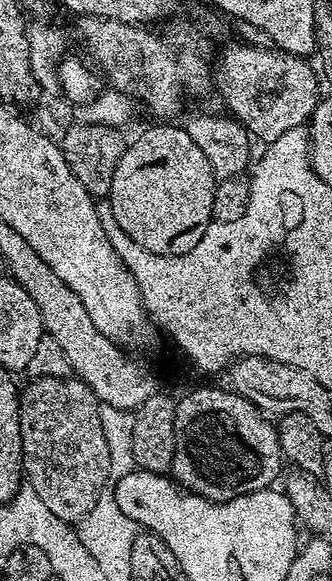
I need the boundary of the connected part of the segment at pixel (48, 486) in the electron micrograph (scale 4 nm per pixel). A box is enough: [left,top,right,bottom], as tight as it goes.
[19,377,109,525]

